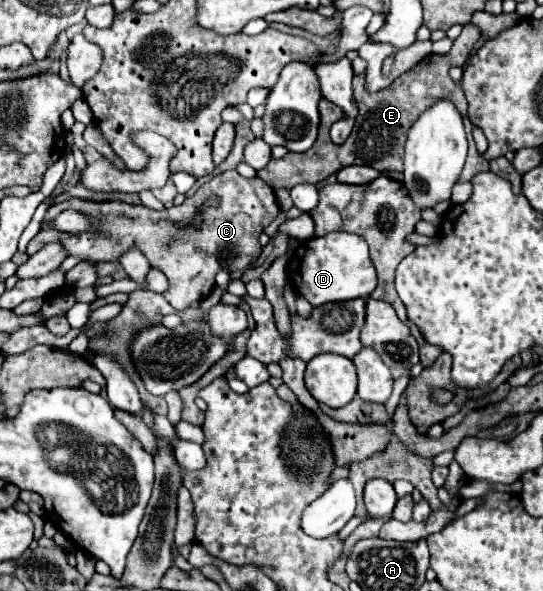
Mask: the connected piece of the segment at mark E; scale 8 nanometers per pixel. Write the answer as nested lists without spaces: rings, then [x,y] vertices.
[[[465,24],[461,36],[453,42],[453,48],[449,54],[443,54],[443,56],[429,54],[413,70],[407,70],[391,86],[387,86],[385,90],[379,90],[375,94],[365,90],[365,76],[363,74],[355,76],[353,78],[353,92],[355,92],[355,100],[359,100],[359,116],[355,120],[355,126],[353,126],[353,132],[349,134],[349,138],[339,146],[331,142],[331,138],[329,138],[329,126],[331,126],[329,112],[333,112],[333,110],[327,108],[327,100],[323,98],[319,102],[319,114],[321,114],[319,136],[317,136],[317,142],[311,146],[311,150],[307,150],[303,154],[287,152],[283,158],[277,158],[277,160],[273,158],[261,172],[257,172],[257,176],[265,184],[269,184],[271,188],[291,190],[297,184],[307,184],[307,182],[319,184],[325,178],[329,178],[331,174],[337,174],[345,166],[371,166],[379,172],[385,172],[385,170],[401,172],[401,166],[403,166],[401,154],[403,154],[403,146],[405,146],[405,134],[413,126],[413,122],[427,108],[433,106],[433,102],[439,102],[441,98],[451,100],[461,116],[467,114],[465,94],[463,94],[461,86],[451,80],[449,68],[467,64],[479,36],[481,34],[473,24]]]

